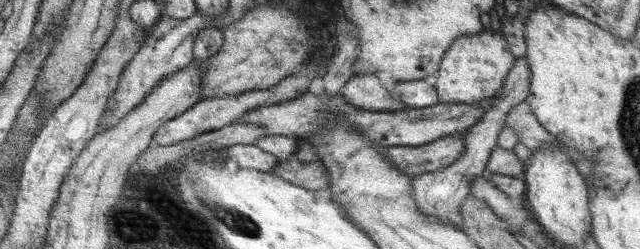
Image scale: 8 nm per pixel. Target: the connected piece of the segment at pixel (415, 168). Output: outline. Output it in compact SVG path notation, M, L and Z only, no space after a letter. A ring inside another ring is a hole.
M462 133L443 136L428 144L415 146L391 146L380 148L394 166L407 172L412 178L422 173L434 172L457 161L465 151Z

